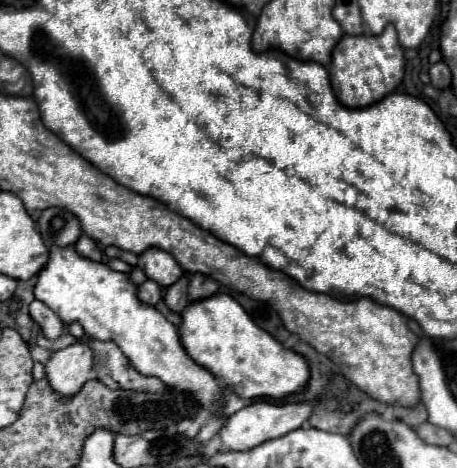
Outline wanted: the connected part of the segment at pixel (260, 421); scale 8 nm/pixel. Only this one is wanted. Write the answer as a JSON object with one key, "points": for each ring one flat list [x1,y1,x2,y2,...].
{"points":[[266,400,254,402,246,408,238,410,224,422,224,426,220,430,220,438,222,438,220,450,250,450,270,438,280,438,280,436,288,434,290,430,304,426,304,422,310,418,310,414,312,414,312,402,278,404,278,406,272,402,266,402]]}

